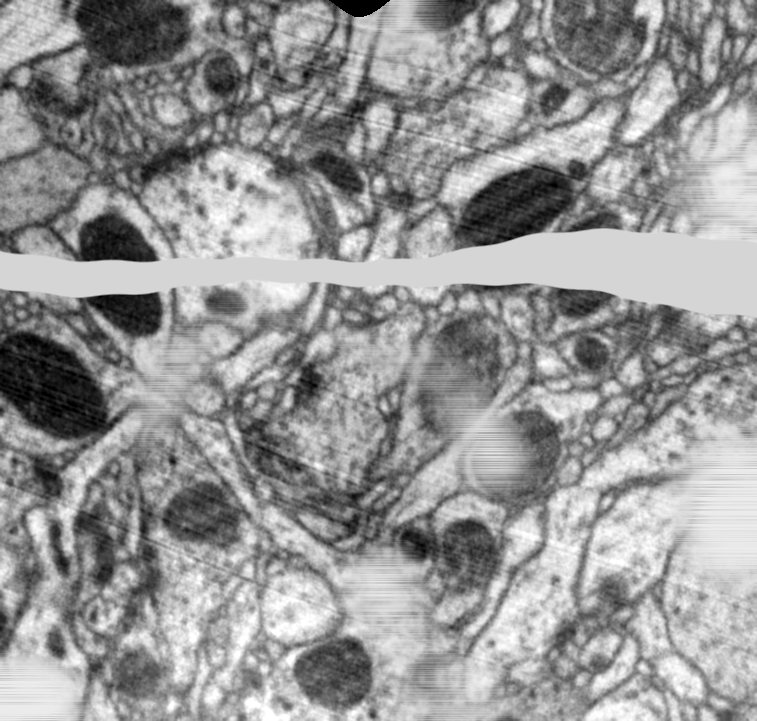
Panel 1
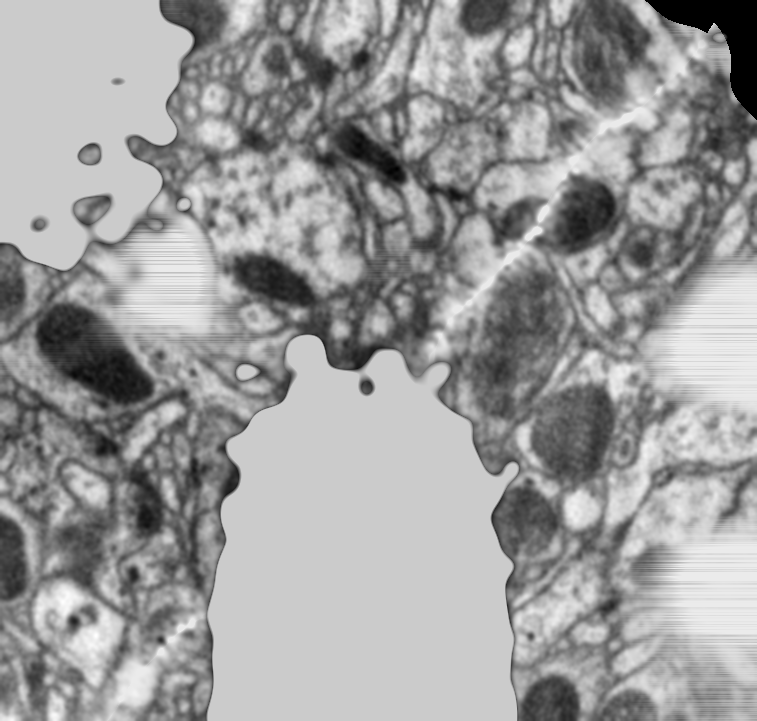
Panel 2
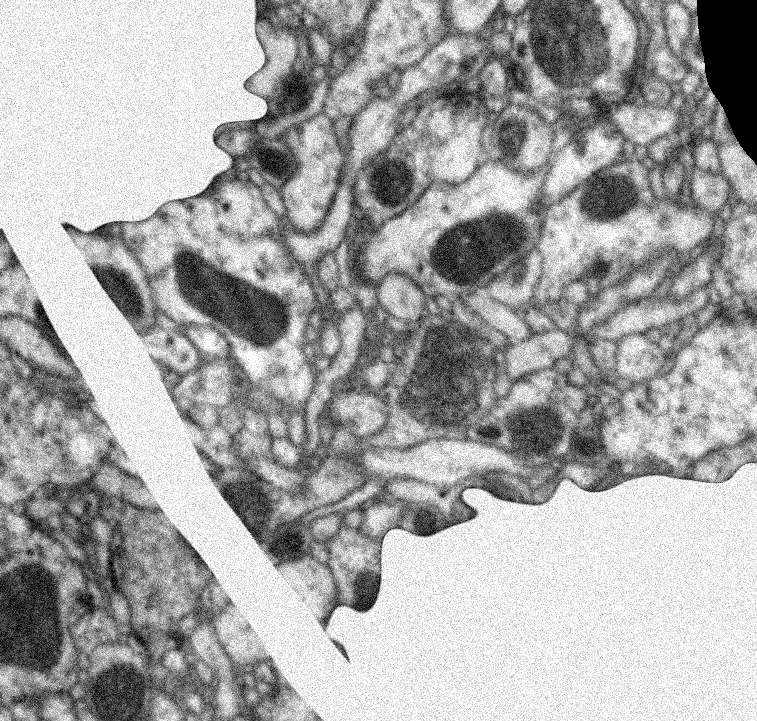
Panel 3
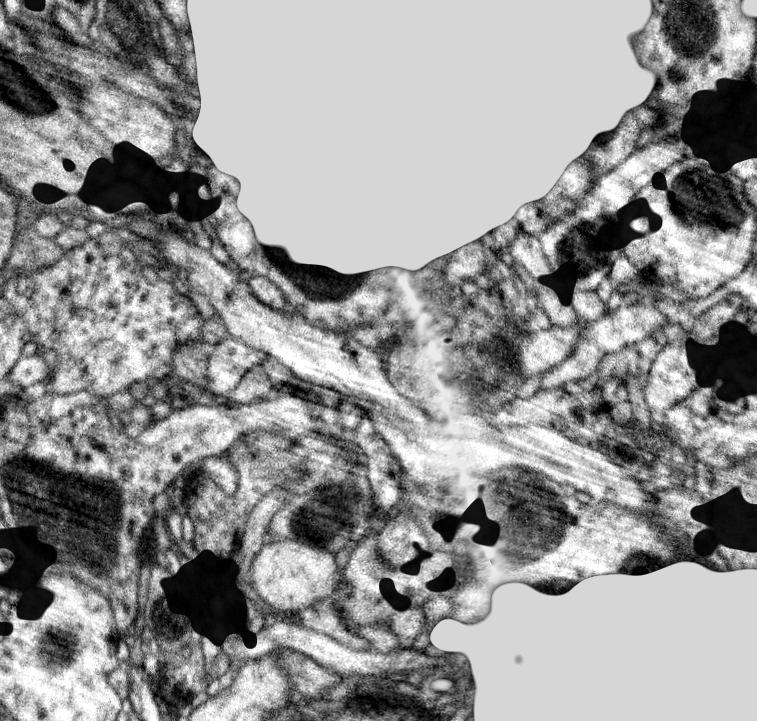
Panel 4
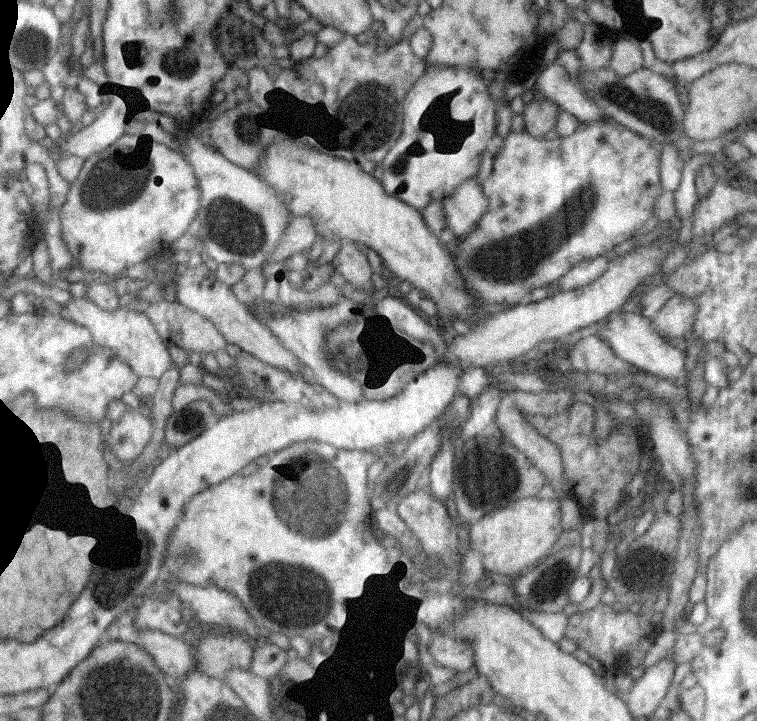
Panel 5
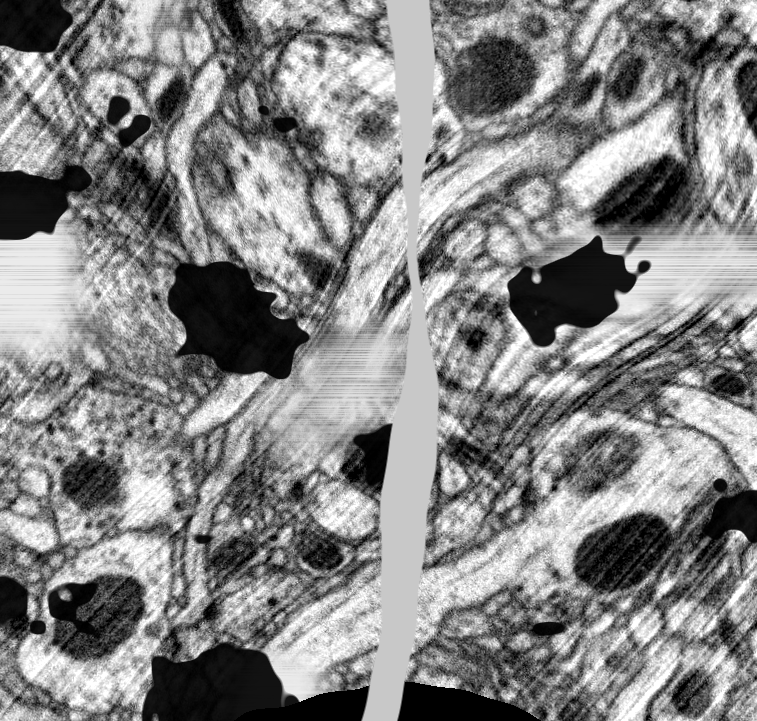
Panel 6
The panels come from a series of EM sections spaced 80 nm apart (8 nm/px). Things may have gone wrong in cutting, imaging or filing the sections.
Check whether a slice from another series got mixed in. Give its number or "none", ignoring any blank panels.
none

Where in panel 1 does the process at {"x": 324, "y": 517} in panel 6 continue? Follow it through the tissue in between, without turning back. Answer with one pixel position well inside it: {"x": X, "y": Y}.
{"x": 297, "y": 606}

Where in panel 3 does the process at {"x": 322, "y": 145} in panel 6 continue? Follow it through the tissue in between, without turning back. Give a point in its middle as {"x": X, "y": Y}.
{"x": 309, "y": 194}

